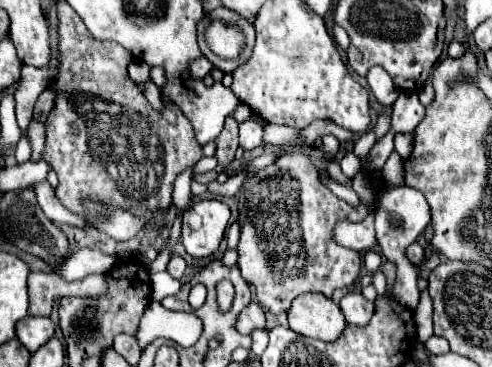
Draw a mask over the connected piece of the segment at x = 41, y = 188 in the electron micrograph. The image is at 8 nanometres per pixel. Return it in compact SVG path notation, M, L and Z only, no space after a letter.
M37 182L35 186L35 194L37 194L37 202L43 208L45 216L55 222L55 224L69 224L69 226L83 226L83 218L73 214L71 210L65 210L65 206L61 206L59 198L55 196L55 190L49 182Z

